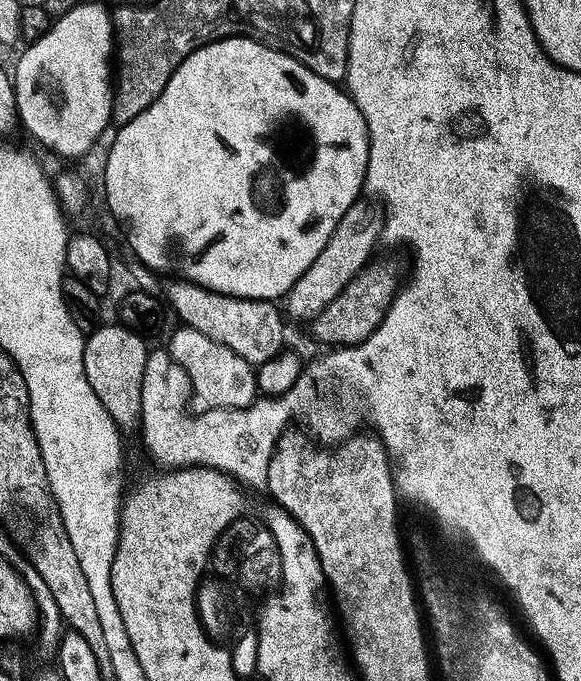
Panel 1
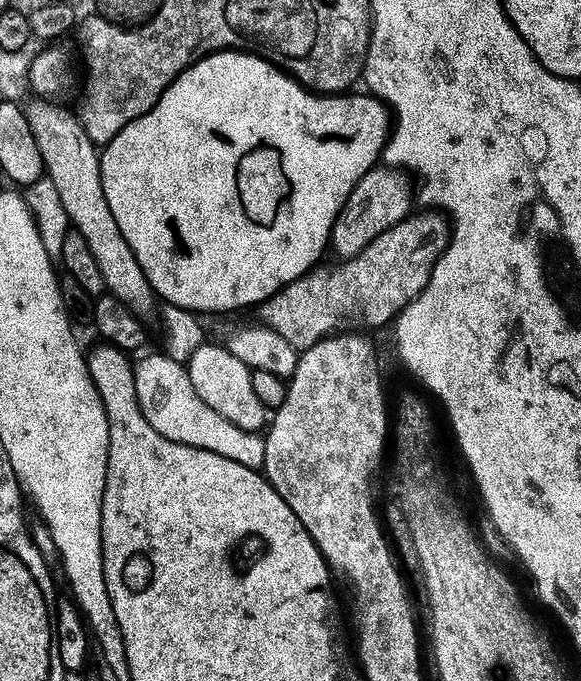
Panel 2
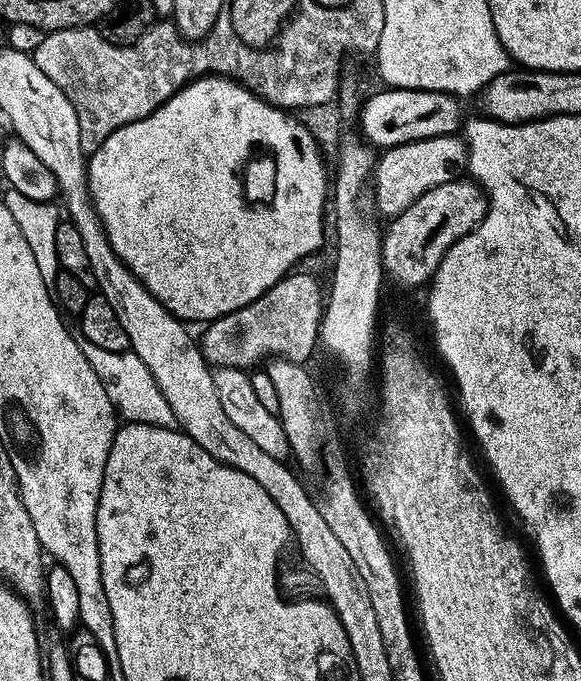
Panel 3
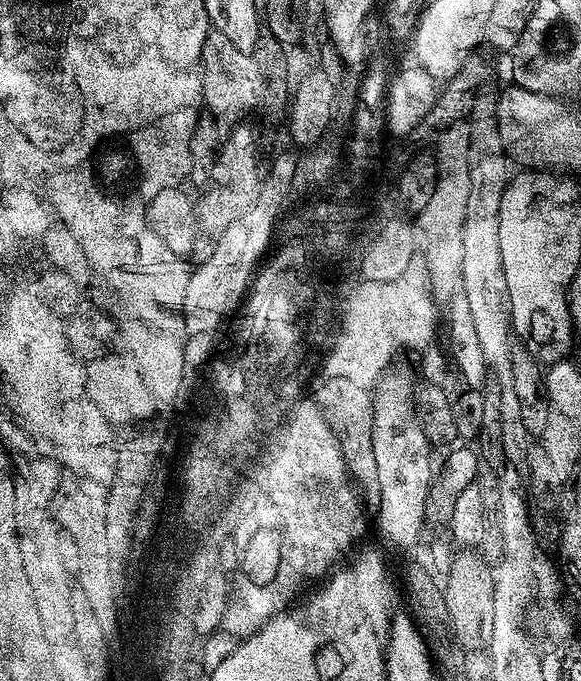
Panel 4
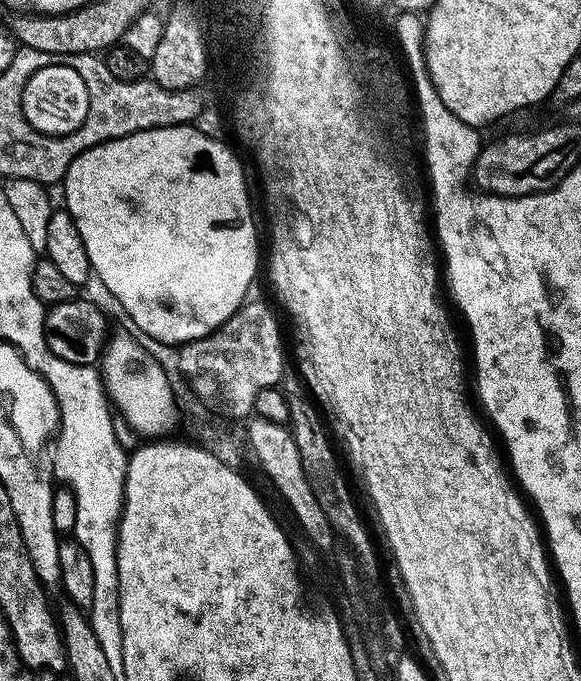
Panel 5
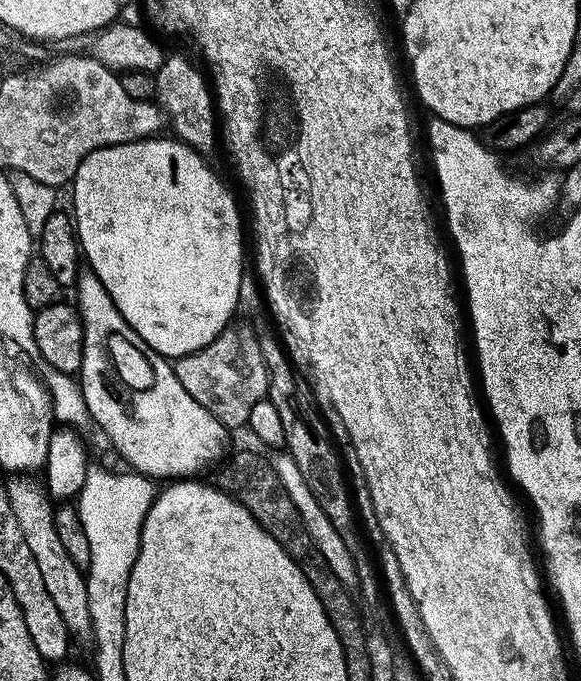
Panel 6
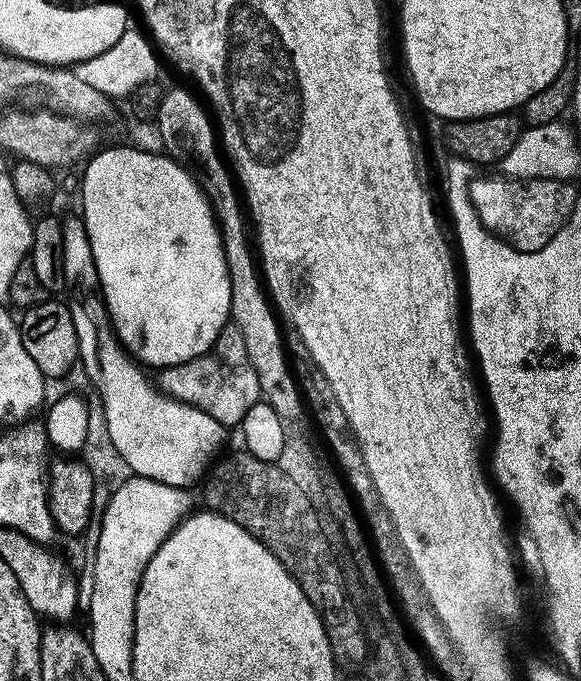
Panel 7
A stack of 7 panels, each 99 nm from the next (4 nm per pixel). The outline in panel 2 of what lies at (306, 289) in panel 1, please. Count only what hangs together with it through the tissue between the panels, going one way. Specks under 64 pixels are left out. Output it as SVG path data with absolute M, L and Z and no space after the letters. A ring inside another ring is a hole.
M377 166L356 183L332 227L331 251L336 251L340 258L357 256L367 244L378 238L378 234L390 230L390 226L394 226L413 211L414 188L413 185L412 188L408 185L404 176L407 175L403 171Z

